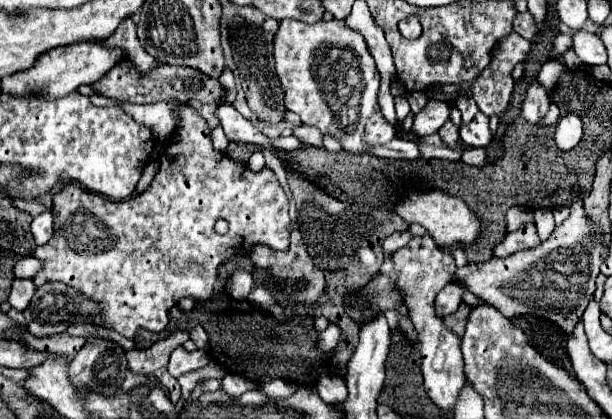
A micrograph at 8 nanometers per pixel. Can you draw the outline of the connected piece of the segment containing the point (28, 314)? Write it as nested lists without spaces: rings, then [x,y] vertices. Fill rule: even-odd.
[[[49,284],[39,286],[35,290],[35,296],[29,302],[29,306],[25,310],[21,310],[21,314],[25,316],[25,322],[27,322],[29,334],[41,338],[41,336],[53,336],[53,334],[65,332],[73,324],[91,324],[91,326],[97,326],[93,322],[93,318],[97,318],[103,312],[103,306],[99,302],[95,302],[93,298],[81,294],[75,288],[71,288],[69,292],[67,290],[65,292],[53,292],[53,290],[55,288],[51,288]]]

